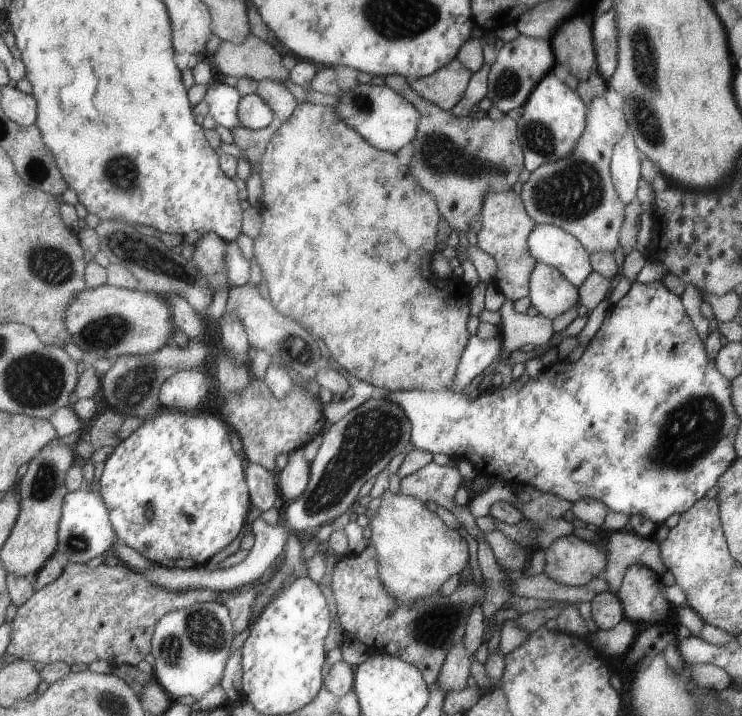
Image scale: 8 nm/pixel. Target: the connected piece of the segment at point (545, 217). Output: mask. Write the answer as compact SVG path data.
M604 95L594 98L589 106L589 116L586 117L586 130L571 153L533 170L522 187L521 197L530 218L537 224L546 223L568 231L585 246L591 256L592 253L613 254L619 246L626 204L617 193L610 165L614 147L629 132L628 128L624 111L610 107Z

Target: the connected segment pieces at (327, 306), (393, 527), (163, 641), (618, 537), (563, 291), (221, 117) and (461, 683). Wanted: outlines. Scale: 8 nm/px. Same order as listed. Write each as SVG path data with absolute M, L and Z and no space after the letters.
M298 101L290 118L281 123L280 128L271 136L258 169L261 172L264 189L260 208L263 222L259 236L253 240L253 256L261 266L263 278L267 280L270 302L284 316L300 323L305 329L312 330L312 335L316 339L322 338L331 358L358 380L389 391L451 389L461 364L461 358L468 348L470 334L468 334L467 322L471 315L470 303L473 288L457 278L440 280L434 276L430 264L432 264L432 254L436 252L436 244L439 244L436 242L436 232L438 232L438 222L440 222L439 208L436 198L429 191L420 188L421 183L416 182L408 166L402 166L395 153L381 151L366 142L366 139L362 138L354 127L341 119L334 105L324 106Z
M386 489L381 496L379 509L372 517L370 528L372 528L370 542L378 554L379 577L382 578L387 591L399 603L412 602L438 592L438 588L448 578L454 574L460 575L460 572L466 568L468 546L466 546L464 536L460 536L456 529L449 528L444 524L436 512L430 512L416 497L400 493L393 494L389 489Z
M217 602L196 603L173 610L157 622L152 638L156 662L152 673L173 700L188 694L201 699L222 680L235 631L228 609Z
M614 531L608 546L607 568L602 577L608 583L608 591L614 594L621 595L623 576L630 565L654 567L661 575L668 571L655 538L641 537L634 532Z
M537 262L530 280L529 297L540 314L554 320L572 306L579 305L579 290L561 272L550 264Z
M212 81L209 83L205 100L208 102L209 113L215 118L217 124L232 130L240 127L237 108L241 97L236 87Z
M457 643L450 650L450 654L437 678L437 686L447 695L450 692L460 692L465 688L466 680L470 676L472 656L466 651L464 643Z

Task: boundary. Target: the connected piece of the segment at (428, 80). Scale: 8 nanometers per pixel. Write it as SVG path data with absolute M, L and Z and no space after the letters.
M456 57L431 75L411 80L410 86L442 110L451 111L462 102L472 78L473 72Z

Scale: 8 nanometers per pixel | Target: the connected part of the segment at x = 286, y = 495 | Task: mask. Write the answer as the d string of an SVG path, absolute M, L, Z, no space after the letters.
M304 447L289 452L287 465L278 470L280 485L278 491L282 504L295 501L302 496L309 481L311 462L304 457Z

